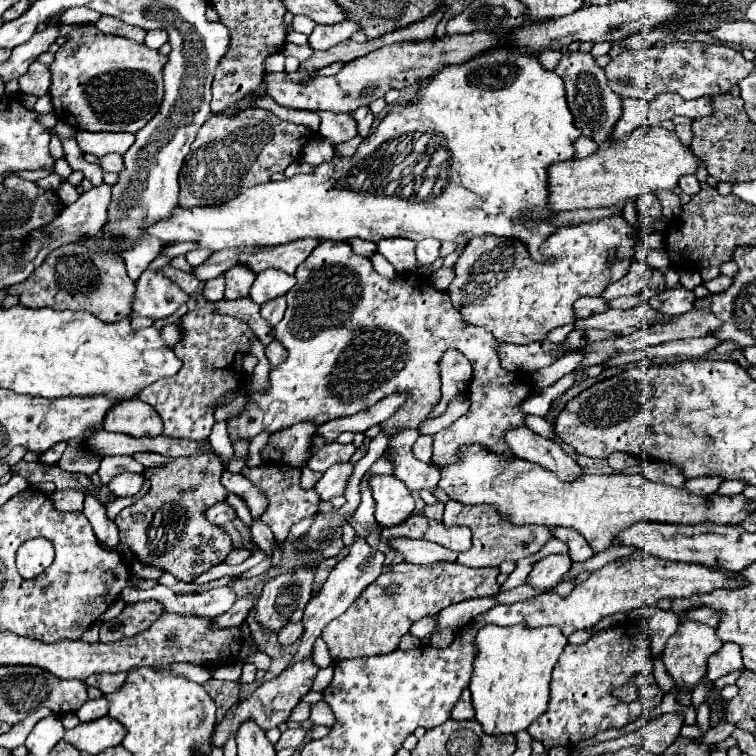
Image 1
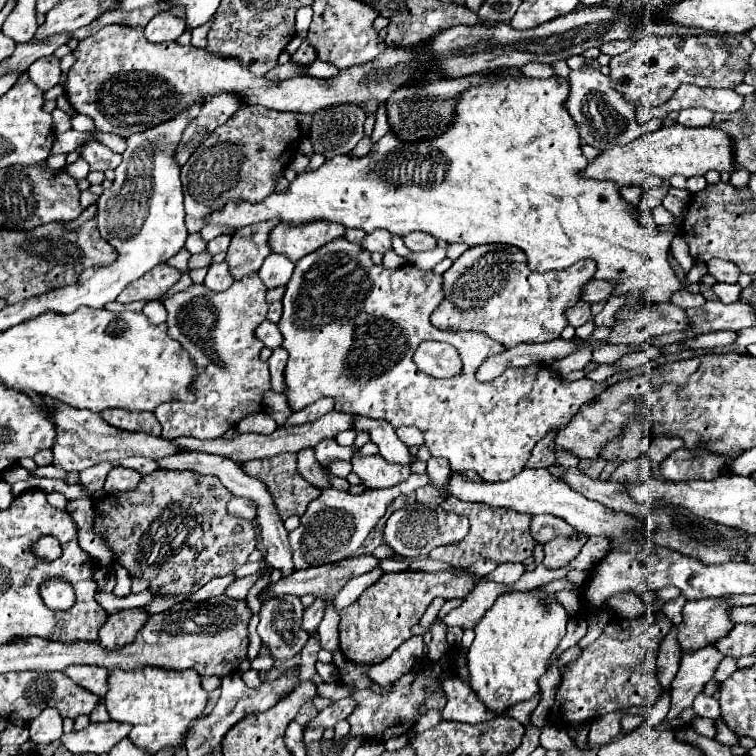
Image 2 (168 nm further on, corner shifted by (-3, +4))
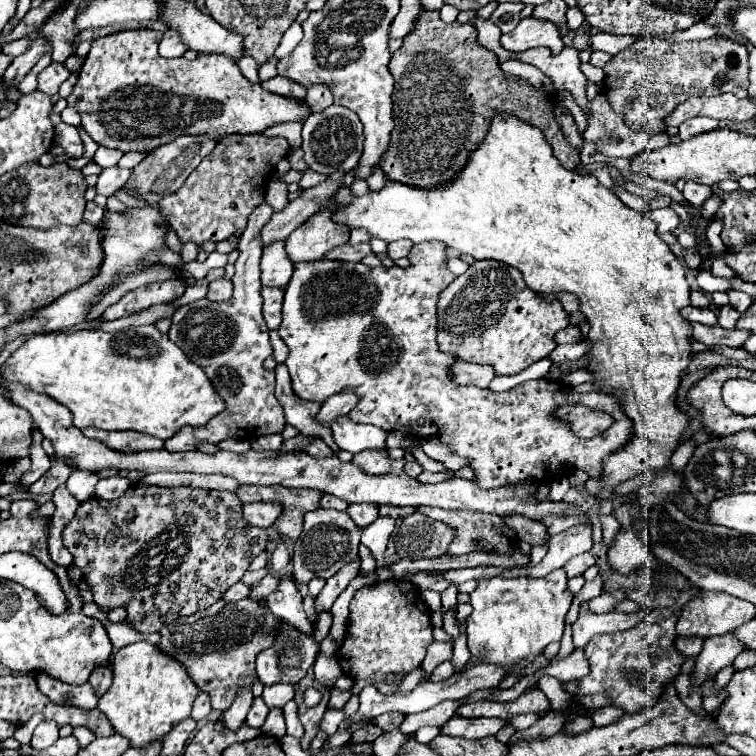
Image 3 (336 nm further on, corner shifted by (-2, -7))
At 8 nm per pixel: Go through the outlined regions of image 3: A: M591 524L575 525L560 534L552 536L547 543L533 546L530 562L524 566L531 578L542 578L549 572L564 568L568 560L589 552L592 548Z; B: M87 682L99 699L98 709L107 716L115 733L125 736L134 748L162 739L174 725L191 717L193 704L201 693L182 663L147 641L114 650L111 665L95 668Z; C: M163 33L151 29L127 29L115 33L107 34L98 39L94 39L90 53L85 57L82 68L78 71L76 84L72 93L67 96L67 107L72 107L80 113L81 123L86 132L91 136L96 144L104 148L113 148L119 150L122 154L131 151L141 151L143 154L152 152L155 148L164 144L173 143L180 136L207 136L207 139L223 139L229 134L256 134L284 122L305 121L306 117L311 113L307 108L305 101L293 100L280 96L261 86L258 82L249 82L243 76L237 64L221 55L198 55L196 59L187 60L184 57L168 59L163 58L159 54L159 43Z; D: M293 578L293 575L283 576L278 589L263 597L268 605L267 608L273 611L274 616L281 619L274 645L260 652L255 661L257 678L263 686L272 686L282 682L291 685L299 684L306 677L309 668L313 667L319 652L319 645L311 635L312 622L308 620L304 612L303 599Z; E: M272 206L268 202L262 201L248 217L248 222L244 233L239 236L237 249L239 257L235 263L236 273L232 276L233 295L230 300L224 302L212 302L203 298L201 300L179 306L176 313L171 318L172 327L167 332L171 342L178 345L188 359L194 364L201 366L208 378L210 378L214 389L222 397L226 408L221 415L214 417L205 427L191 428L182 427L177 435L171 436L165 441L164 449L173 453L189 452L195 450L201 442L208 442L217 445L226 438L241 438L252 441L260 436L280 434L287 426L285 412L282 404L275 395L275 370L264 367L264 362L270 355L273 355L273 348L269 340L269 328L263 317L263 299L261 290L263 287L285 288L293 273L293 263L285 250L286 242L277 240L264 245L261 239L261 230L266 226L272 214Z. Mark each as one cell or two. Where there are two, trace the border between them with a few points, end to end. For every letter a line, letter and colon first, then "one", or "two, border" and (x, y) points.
A: two, border (548, 542), (546, 553), (541, 560), (526, 568)
B: two, border (111, 665), (111, 685), (99, 699)
C: one
D: two, border (281, 621), (285, 621), (305, 635), (310, 635)
E: two, border (265, 245), (262, 248), (259, 262), (260, 282), (263, 286)

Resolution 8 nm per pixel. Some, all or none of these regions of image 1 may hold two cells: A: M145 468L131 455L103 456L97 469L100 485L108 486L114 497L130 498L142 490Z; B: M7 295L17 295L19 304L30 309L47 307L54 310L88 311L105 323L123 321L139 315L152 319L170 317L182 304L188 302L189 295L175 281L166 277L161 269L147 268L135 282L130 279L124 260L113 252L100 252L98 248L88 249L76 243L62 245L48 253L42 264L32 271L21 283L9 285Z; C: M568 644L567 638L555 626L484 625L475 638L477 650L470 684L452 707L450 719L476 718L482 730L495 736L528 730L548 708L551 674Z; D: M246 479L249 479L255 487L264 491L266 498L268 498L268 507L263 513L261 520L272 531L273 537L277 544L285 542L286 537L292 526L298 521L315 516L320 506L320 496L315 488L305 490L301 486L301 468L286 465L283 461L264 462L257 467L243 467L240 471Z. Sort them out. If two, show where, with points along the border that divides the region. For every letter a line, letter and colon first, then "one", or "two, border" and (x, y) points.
A: two, border (142, 474), (133, 471), (123, 471), (116, 474), (107, 484)
B: two, border (135, 282), (135, 290), (130, 305), (133, 315)
C: two, border (469, 687), (470, 700), (475, 717)
D: one

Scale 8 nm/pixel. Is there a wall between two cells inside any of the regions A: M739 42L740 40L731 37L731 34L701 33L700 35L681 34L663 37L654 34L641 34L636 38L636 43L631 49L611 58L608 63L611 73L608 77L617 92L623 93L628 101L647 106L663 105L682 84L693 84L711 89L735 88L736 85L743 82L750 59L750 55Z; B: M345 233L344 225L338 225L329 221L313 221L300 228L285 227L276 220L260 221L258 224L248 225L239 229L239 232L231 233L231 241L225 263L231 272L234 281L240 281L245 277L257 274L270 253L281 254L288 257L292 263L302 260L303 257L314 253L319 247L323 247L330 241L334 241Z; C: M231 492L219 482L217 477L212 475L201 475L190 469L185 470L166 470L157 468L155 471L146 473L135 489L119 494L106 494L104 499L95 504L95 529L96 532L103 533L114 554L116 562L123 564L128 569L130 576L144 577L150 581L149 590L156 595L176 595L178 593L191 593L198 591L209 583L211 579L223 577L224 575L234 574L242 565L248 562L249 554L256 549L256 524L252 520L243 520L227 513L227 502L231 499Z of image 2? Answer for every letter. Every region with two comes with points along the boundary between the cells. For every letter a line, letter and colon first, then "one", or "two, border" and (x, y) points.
A: one
B: two, border (277, 223), (267, 235), (266, 243), (272, 251)
C: one

